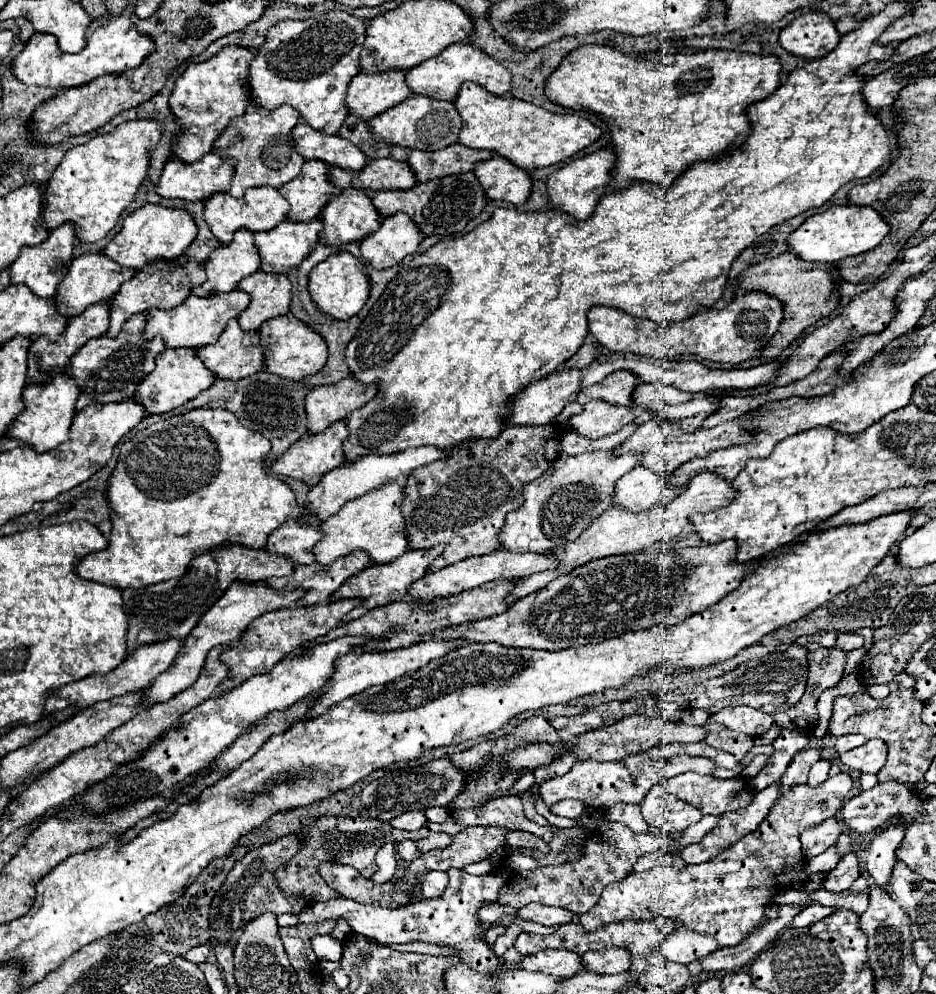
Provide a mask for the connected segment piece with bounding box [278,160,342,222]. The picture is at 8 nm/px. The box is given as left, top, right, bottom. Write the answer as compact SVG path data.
M306 160L300 176L280 186L278 192L292 206L288 212L288 218L294 222L306 222L306 220L318 218L322 208L342 190L330 184L326 162Z

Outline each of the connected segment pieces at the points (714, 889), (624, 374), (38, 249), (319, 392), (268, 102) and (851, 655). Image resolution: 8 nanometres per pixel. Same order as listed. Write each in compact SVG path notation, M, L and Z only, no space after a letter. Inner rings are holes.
M840 772L818 788L794 786L788 790L786 796L778 798L770 808L766 816L768 820L758 827L762 830L762 846L758 848L758 856L718 856L712 862L686 866L682 870L652 868L610 884L602 892L598 906L580 916L582 928L586 932L596 932L612 922L666 916L676 922L680 920L694 932L716 938L720 948L740 944L768 920L766 908L772 904L774 896L786 892L796 876L806 876L808 862L802 854L800 832L834 818L850 794L852 784L852 778L846 772Z
M628 370L612 372L602 382L592 384L588 388L582 388L580 394L578 394L578 402L586 404L586 402L590 402L594 398L600 398L600 400L606 400L610 404L630 406L632 400L634 400L632 394L634 394L638 384L642 384L642 380L636 374L628 372Z
M66 222L58 228L54 228L44 244L24 246L20 256L16 258L16 262L10 266L11 284L26 284L34 294L38 294L42 298L52 298L56 294L58 284L64 280L64 276L68 272L68 266L70 266L72 254L74 254L74 246L76 246L76 232L74 232L72 222Z
M354 376L312 388L306 396L310 434L318 434L336 420L344 420L352 410L362 408L366 402L370 402L376 392L378 384L360 384Z
M330 10L308 20L286 20L270 28L262 48L256 52L256 60L250 64L250 96L264 108L278 108L280 104L294 106L302 120L312 128L338 134L338 128L348 116L346 90L350 80L360 72L360 50L366 40L366 24L344 10Z
M864 648L856 649L848 652L846 655L846 664L844 674L850 673L853 669L859 668L862 665L864 656L867 651Z

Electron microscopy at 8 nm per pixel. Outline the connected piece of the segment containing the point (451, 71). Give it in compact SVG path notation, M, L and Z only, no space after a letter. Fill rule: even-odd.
M468 42L450 44L450 48L444 48L438 56L426 60L426 64L418 64L418 68L412 68L410 72L406 72L406 84L410 86L412 92L424 94L424 96L430 96L436 100L454 100L458 96L462 82L466 82L466 80L476 82L498 96L506 96L512 90L512 84L510 84L512 74L508 72L508 68L498 64L498 60L494 60L484 50L470 46Z

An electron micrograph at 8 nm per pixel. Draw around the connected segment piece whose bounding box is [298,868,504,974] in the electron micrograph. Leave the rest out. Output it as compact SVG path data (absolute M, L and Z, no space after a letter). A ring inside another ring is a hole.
M448 870L450 884L442 896L420 900L408 904L404 908L382 908L376 904L358 904L354 900L330 900L330 904L314 904L306 912L300 912L300 922L322 922L328 918L346 918L354 932L374 938L382 944L408 944L408 942L426 942L436 946L446 946L458 952L458 958L470 966L470 970L478 974L498 974L500 962L492 948L482 938L482 922L476 912L484 906L490 906L498 900L498 890L504 886L504 878L500 872L470 876L464 870Z

